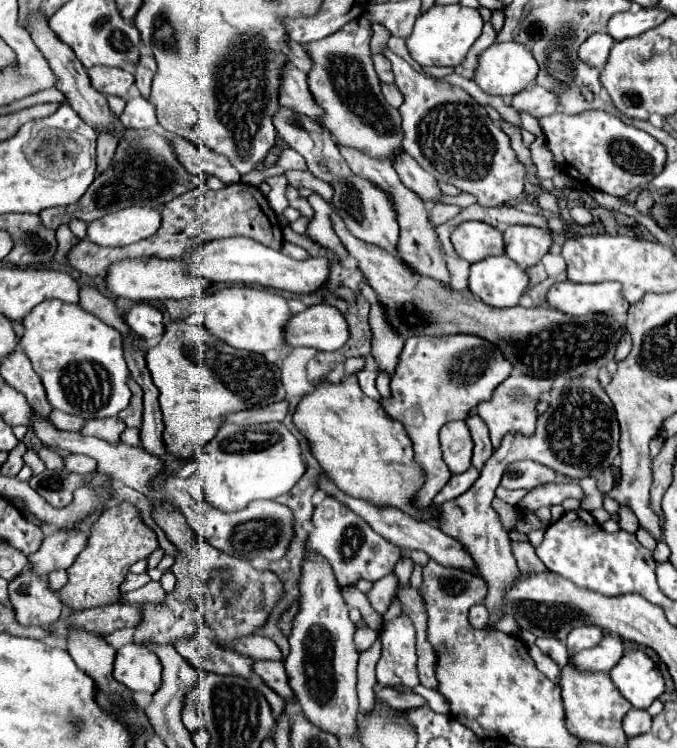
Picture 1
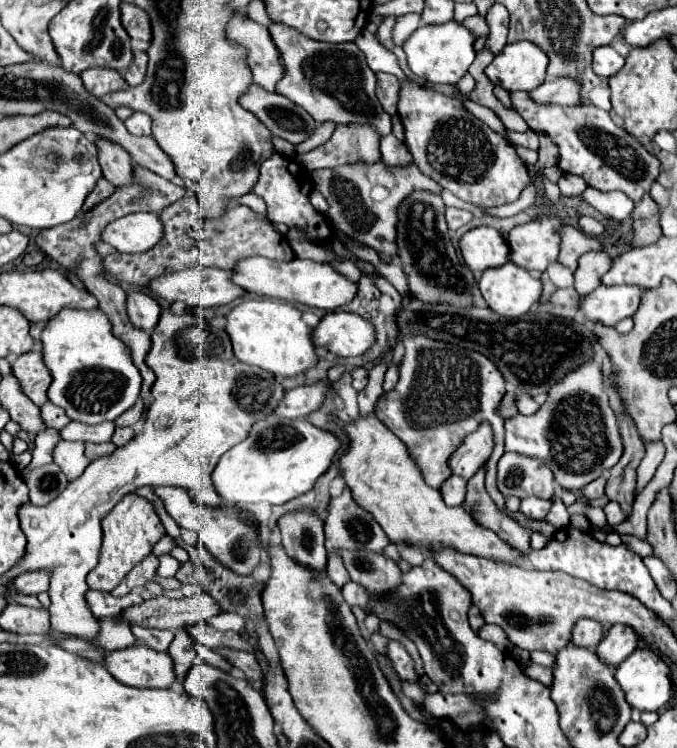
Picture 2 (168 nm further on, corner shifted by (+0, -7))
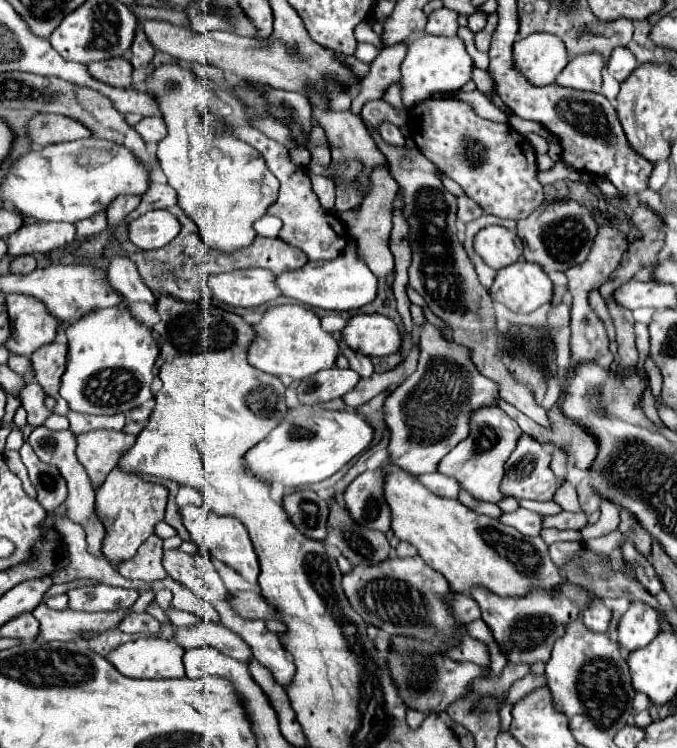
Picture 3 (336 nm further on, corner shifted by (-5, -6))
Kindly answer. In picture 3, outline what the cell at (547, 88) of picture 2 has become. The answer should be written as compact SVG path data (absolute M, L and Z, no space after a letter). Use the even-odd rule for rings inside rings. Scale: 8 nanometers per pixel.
M580 54L568 62L568 66L560 72L556 82L560 86L598 92L602 86L602 70L606 62L602 54Z

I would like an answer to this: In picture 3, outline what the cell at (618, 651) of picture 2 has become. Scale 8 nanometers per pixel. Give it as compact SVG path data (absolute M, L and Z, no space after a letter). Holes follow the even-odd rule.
M632 602L618 622L618 644L632 652L648 646L660 632L660 614L646 602Z

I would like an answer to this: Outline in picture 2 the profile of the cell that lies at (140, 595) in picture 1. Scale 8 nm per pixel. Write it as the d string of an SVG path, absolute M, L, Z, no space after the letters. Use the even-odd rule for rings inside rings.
M87 591L85 599L87 599L91 611L95 613L95 617L99 617L99 619L113 617L113 615L117 615L125 607L143 603L141 595L135 593L135 591L125 595L125 597L113 597L111 593L105 593L105 591Z

